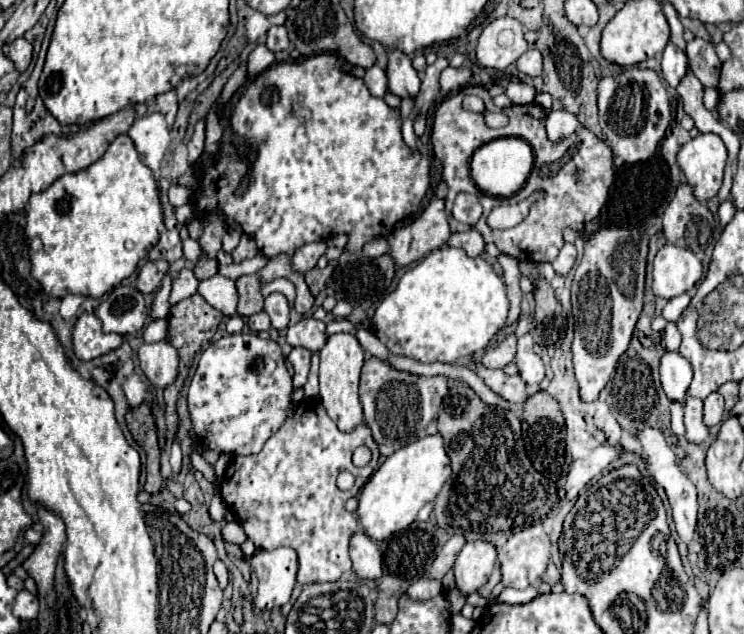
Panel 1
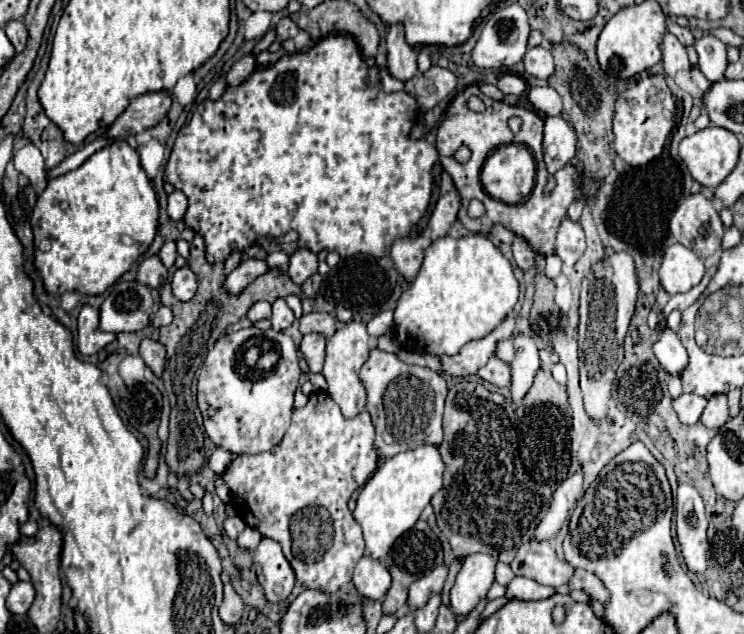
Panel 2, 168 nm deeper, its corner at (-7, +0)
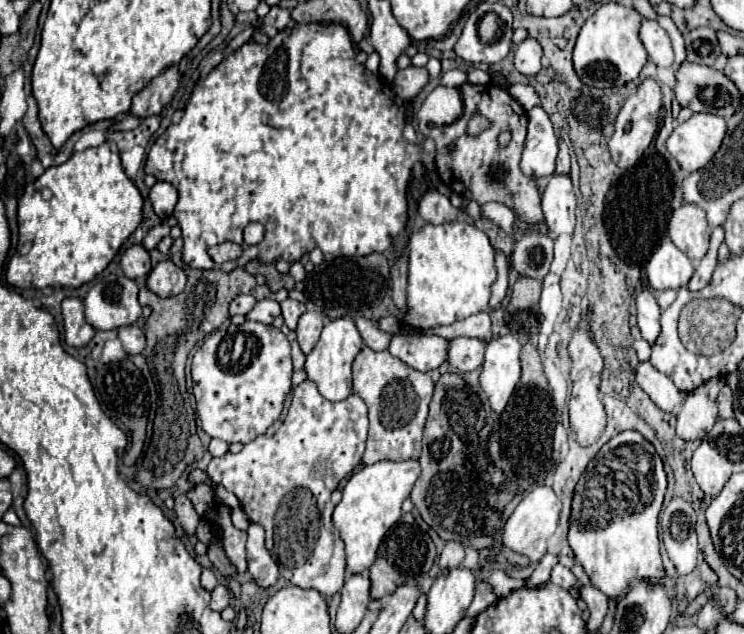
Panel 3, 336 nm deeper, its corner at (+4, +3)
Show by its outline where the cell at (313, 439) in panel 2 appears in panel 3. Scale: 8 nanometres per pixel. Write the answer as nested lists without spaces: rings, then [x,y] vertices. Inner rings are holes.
[[[303,381],[295,387],[295,395],[289,405],[287,417],[271,437],[265,435],[257,437],[245,443],[245,447],[239,453],[227,451],[221,457],[213,457],[207,467],[207,473],[213,479],[213,483],[233,491],[241,501],[241,507],[245,509],[249,519],[265,527],[265,545],[273,553],[281,575],[297,587],[317,589],[323,597],[339,593],[345,579],[343,541],[339,537],[339,531],[331,523],[331,511],[333,511],[331,493],[337,489],[339,481],[361,463],[361,455],[365,451],[367,441],[367,429],[369,429],[367,407],[359,395],[351,393],[347,399],[333,403],[317,391],[315,383]]]

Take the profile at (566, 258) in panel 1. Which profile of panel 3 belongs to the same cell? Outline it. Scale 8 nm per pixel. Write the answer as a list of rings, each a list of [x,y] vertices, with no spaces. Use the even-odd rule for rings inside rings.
[[[555,173],[541,195],[541,207],[545,215],[545,223],[549,227],[549,233],[553,239],[557,239],[561,233],[573,233],[575,227],[575,191],[569,175]]]

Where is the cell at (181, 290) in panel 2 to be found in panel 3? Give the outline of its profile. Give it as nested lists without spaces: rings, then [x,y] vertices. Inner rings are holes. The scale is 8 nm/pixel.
[[[165,259],[165,261],[159,261],[149,271],[149,275],[145,279],[145,287],[165,299],[165,297],[179,295],[185,287],[185,281],[187,281],[187,277],[185,277],[183,269],[175,267],[171,259]]]

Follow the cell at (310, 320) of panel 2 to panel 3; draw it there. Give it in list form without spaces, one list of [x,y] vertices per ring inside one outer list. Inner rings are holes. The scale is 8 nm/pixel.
[[[285,299],[285,301],[281,303],[281,313],[283,313],[285,325],[287,325],[289,329],[295,329],[295,327],[297,327],[297,321],[299,321],[299,317],[303,315],[303,311],[305,311],[305,305],[299,303],[299,301]]]

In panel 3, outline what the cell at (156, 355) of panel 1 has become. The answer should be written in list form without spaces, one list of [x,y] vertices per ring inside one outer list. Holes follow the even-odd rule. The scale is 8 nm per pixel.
[[[129,325],[129,327],[119,327],[117,333],[119,333],[119,341],[123,343],[123,349],[129,355],[143,353],[143,349],[145,349],[145,333],[143,333],[143,329],[139,329],[135,325]]]

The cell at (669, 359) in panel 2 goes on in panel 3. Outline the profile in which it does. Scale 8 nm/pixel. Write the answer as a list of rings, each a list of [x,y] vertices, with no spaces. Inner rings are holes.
[[[643,289],[635,297],[635,309],[637,309],[637,325],[641,329],[643,339],[653,343],[659,335],[659,317],[661,317],[661,309],[653,297],[653,291]]]

